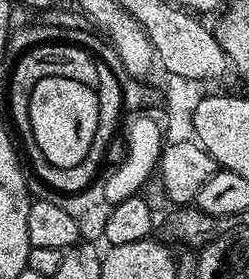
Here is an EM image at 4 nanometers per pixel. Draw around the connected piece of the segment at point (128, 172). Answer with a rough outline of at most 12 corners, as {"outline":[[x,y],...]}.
{"outline":[[132,122],[126,158],[81,192],[27,173],[31,199],[62,206],[86,242],[103,239],[118,202],[157,169],[164,132]]}

